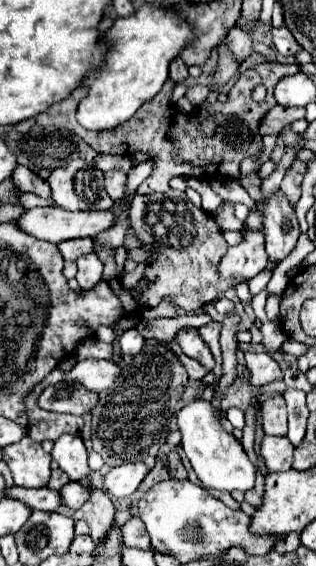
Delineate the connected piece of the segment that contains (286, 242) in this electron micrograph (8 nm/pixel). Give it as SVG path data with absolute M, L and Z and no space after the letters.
M280 191L268 199L268 209L264 213L264 237L266 253L274 263L284 261L290 251L296 247L300 227L294 215L294 209L280 197Z

